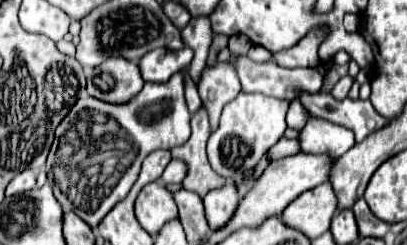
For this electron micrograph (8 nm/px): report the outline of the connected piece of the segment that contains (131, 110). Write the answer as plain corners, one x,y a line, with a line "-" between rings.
183,71
175,73
165,83
145,83
139,95
121,105
103,103
101,99
83,95
75,101
65,119
55,129
55,139
47,157
47,177
63,209
71,209
95,229
101,223
101,219
119,201
127,197
135,179
139,177
143,159
155,149
171,149
183,145
189,139
189,135
191,127
189,127
189,109
183,97

